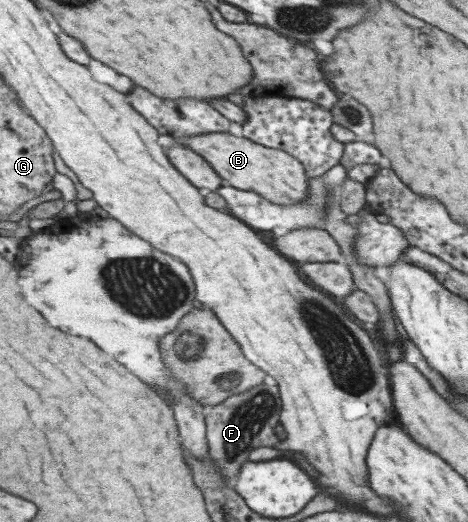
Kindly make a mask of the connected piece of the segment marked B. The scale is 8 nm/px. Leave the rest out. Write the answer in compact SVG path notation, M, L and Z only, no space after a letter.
M209 133L182 138L182 144L194 147L204 159L210 159L210 165L222 175L224 183L230 187L254 192L266 201L281 206L304 202L308 198L308 177L304 165L287 155L285 151L264 147L245 137L236 137L230 133Z

